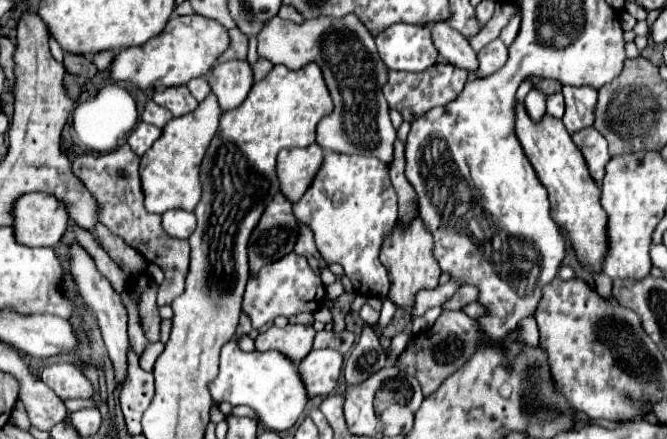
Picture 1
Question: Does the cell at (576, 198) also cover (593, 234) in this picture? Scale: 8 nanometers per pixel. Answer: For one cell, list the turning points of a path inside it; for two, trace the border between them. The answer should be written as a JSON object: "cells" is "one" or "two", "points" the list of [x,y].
{"cells":"one","points":[[584,216]]}

